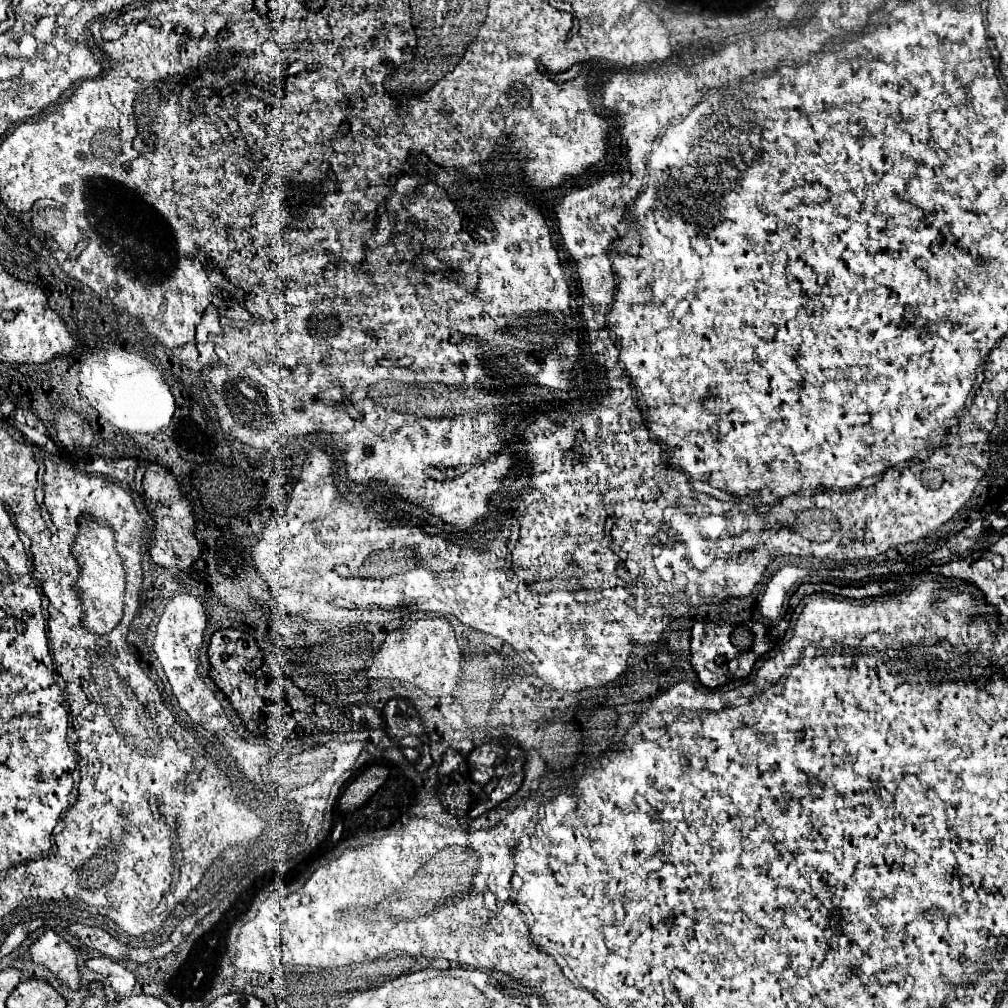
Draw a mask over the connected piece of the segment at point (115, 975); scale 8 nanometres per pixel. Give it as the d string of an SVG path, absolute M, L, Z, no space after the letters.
M96 957L96 959L90 959L86 963L92 971L98 971L102 975L108 977L110 985L116 989L116 993L120 995L126 995L126 993L132 993L134 985L136 985L136 977L132 971L128 971L124 965L108 959L108 957Z

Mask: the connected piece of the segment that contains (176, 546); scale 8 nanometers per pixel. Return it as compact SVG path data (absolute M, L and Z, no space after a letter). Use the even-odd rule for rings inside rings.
M148 463L146 473L144 473L144 493L154 503L154 507L148 507L148 511L154 517L154 523L158 525L158 529L154 533L154 543L150 547L152 561L160 567L178 567L178 569L186 569L192 563L196 563L202 555L202 547L194 533L196 519L194 519L192 505L188 503L188 499L182 495L180 487L178 487L176 477L170 471L166 471L162 465Z

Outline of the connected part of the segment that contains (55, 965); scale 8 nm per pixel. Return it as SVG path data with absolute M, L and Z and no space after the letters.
M46 931L40 937L40 941L36 941L30 947L30 955L32 955L34 963L46 965L70 989L82 987L82 975L80 975L80 969L78 969L76 949L60 933Z

